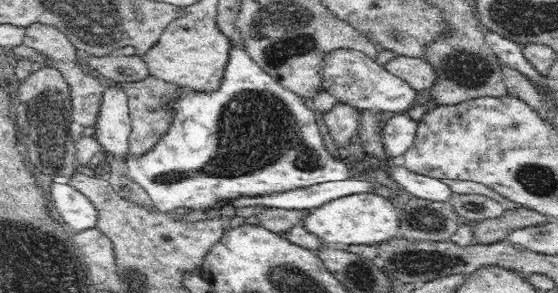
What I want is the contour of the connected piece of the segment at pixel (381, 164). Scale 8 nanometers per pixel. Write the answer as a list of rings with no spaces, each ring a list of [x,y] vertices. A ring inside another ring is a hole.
[[[231,42],[229,60],[218,90],[202,92],[180,86],[178,92],[182,95],[178,95],[177,102],[174,101],[169,107],[172,121],[168,131],[146,155],[136,158],[128,153],[131,132],[130,100],[122,84],[105,88],[100,113],[93,128],[94,137],[101,143],[104,152],[112,153],[116,158],[127,158],[128,175],[145,189],[160,212],[173,215],[189,211],[206,213],[212,209],[221,210],[230,201],[240,197],[280,195],[286,191],[306,189],[328,181],[360,180],[362,175],[370,171],[385,171],[394,183],[419,199],[438,203],[446,203],[450,199],[452,191],[446,182],[418,175],[397,159],[378,159],[368,154],[347,159],[332,154],[324,143],[316,113],[306,106],[305,99],[280,86],[278,81],[252,59],[245,46],[240,44],[234,45]]]

